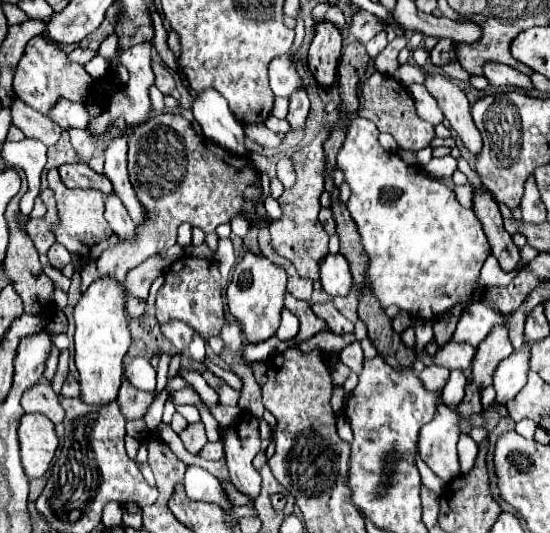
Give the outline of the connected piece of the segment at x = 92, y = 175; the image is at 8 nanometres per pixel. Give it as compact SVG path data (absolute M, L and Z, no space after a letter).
M72 163L72 165L60 165L60 179L62 183L66 183L70 189L78 189L78 187L90 187L96 189L104 195L112 193L112 183L106 175L100 175L96 171L92 171L88 165L82 163Z

